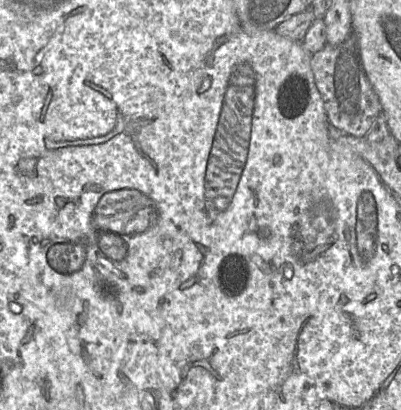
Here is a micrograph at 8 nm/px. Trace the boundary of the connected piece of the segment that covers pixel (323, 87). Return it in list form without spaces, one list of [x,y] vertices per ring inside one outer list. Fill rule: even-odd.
[[[351,31],[342,43],[325,44],[311,55],[310,65],[329,123],[341,132],[365,137],[382,107],[363,69],[356,35]]]

